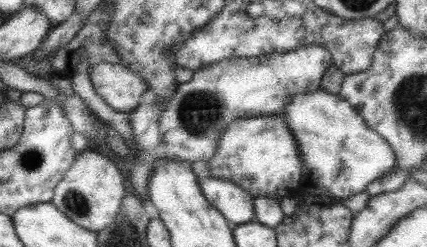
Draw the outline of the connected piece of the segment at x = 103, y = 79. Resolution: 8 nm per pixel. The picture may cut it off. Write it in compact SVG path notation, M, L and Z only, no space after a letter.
M99 63L90 69L90 83L102 101L118 111L128 113L134 109L147 85L128 67Z

